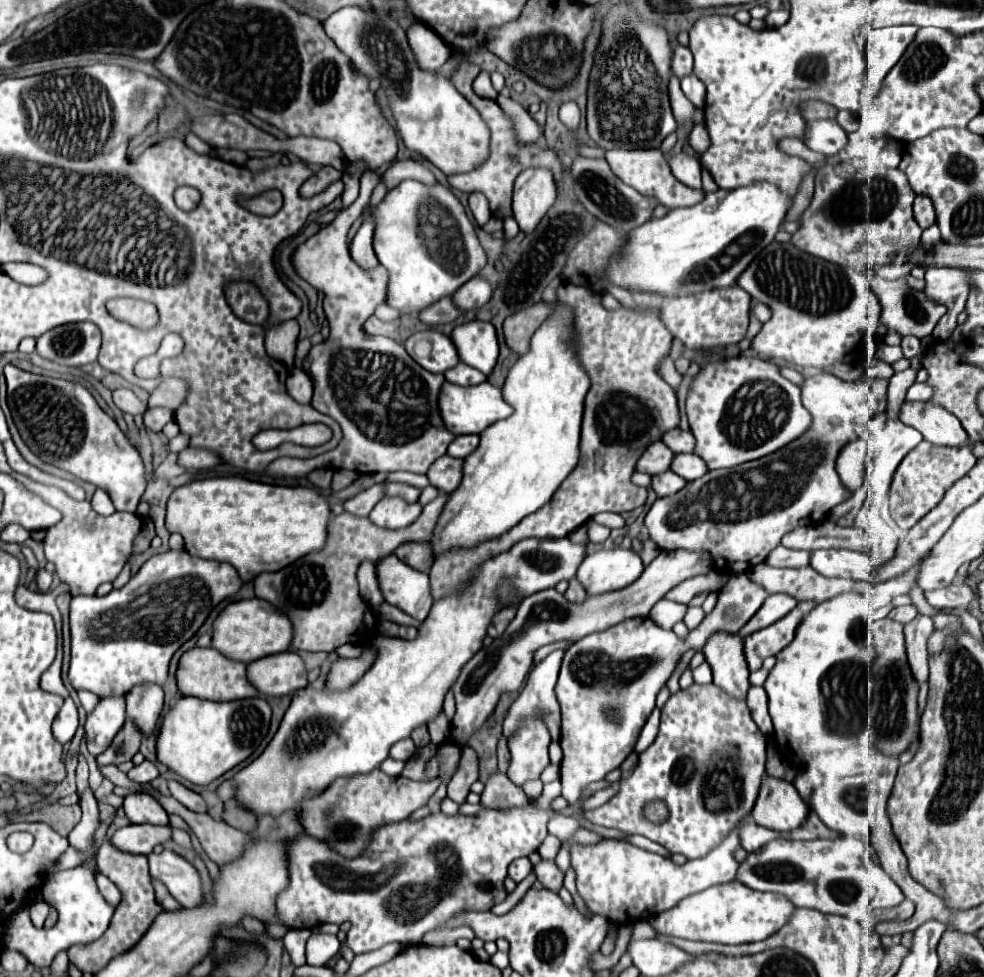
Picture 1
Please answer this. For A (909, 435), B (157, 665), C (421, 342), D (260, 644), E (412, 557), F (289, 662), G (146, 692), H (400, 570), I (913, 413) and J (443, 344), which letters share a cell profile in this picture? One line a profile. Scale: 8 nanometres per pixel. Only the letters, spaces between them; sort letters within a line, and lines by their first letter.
A
B
C J
D
E
F
G
H
I

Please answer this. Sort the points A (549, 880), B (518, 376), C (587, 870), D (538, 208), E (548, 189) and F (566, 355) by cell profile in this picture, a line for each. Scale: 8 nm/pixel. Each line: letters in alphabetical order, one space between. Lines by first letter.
A
B F
C
D E

